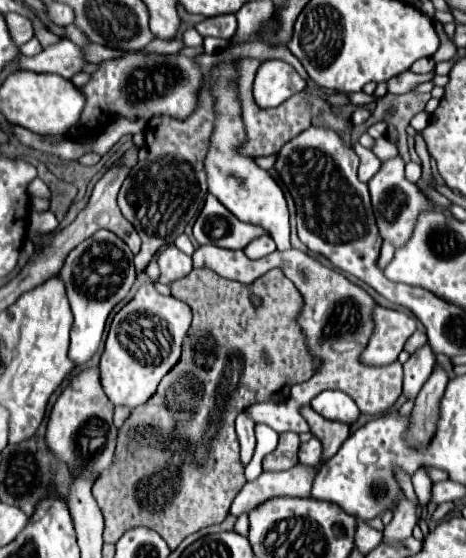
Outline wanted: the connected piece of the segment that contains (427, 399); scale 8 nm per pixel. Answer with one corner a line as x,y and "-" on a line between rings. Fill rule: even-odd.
437,365
429,377
429,381
423,385
415,399
415,409
413,409
413,427
409,429
409,441
413,445
423,445
431,439
435,431
435,421
437,421
437,411
439,411
439,399
443,397
445,385
449,381
447,369
443,365

